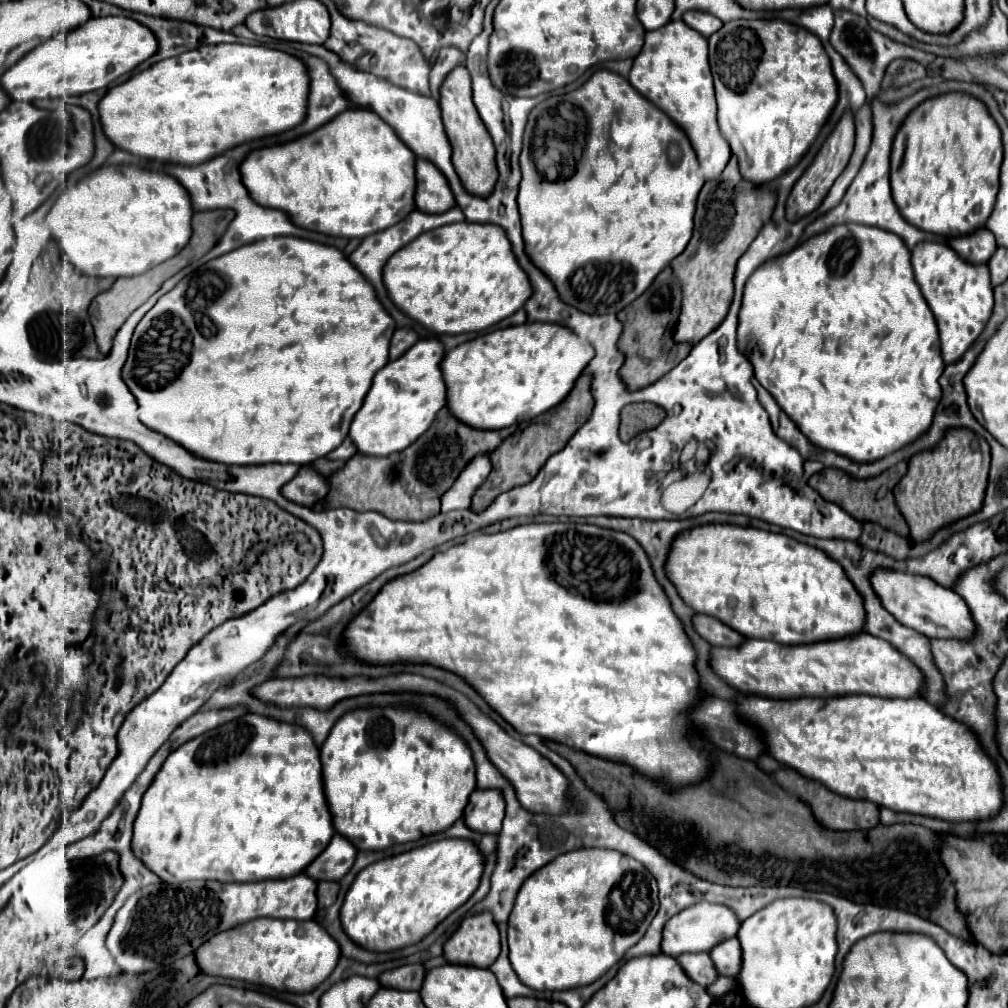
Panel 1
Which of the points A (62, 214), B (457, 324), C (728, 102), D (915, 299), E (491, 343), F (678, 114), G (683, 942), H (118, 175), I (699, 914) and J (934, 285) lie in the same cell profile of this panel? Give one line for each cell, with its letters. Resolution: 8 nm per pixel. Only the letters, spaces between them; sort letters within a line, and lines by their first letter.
A H
B
C
D
E
F
G I
J

